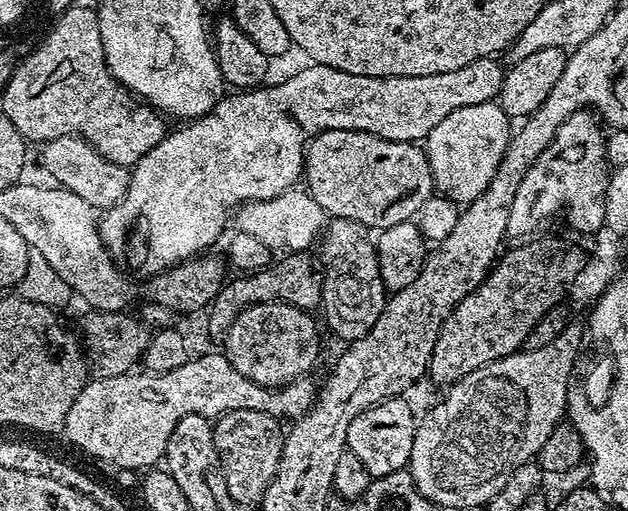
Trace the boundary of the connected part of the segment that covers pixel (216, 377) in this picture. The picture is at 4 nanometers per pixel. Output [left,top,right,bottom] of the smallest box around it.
[64,352,318,470]

